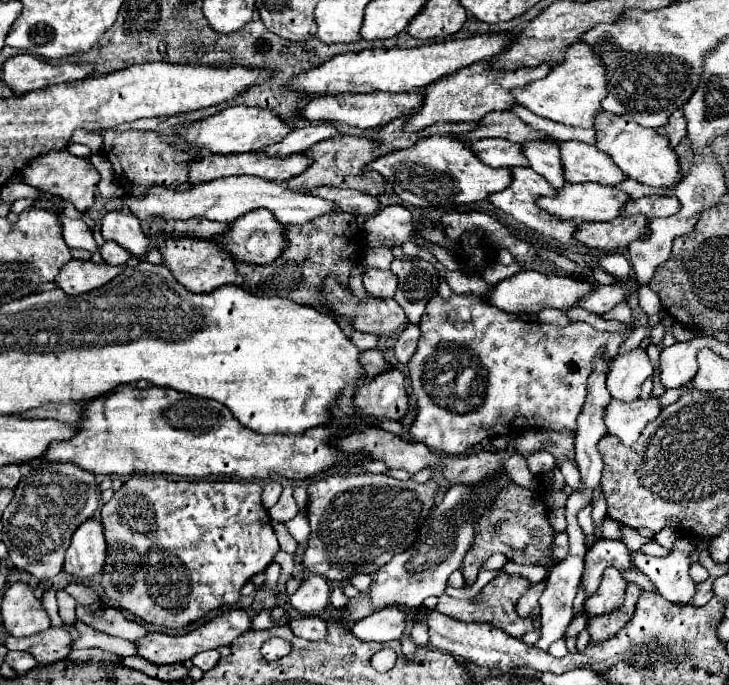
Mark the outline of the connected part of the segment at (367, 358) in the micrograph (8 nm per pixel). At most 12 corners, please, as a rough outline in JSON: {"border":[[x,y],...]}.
{"border":[[378,349],[362,351],[366,377],[376,377],[392,365]]}

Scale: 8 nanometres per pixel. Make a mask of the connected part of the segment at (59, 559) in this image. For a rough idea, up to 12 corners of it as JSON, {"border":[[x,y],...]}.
{"border":[[32,463],[2,515],[12,565],[62,571],[96,475]]}

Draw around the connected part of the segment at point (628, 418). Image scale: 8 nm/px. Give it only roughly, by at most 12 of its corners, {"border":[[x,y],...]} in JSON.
{"border":[[656,399],[610,401],[606,429],[632,445],[660,413]]}

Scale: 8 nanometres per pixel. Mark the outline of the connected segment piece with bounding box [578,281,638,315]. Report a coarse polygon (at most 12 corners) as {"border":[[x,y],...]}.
{"border":[[592,283],[578,307],[604,315],[638,283]]}

